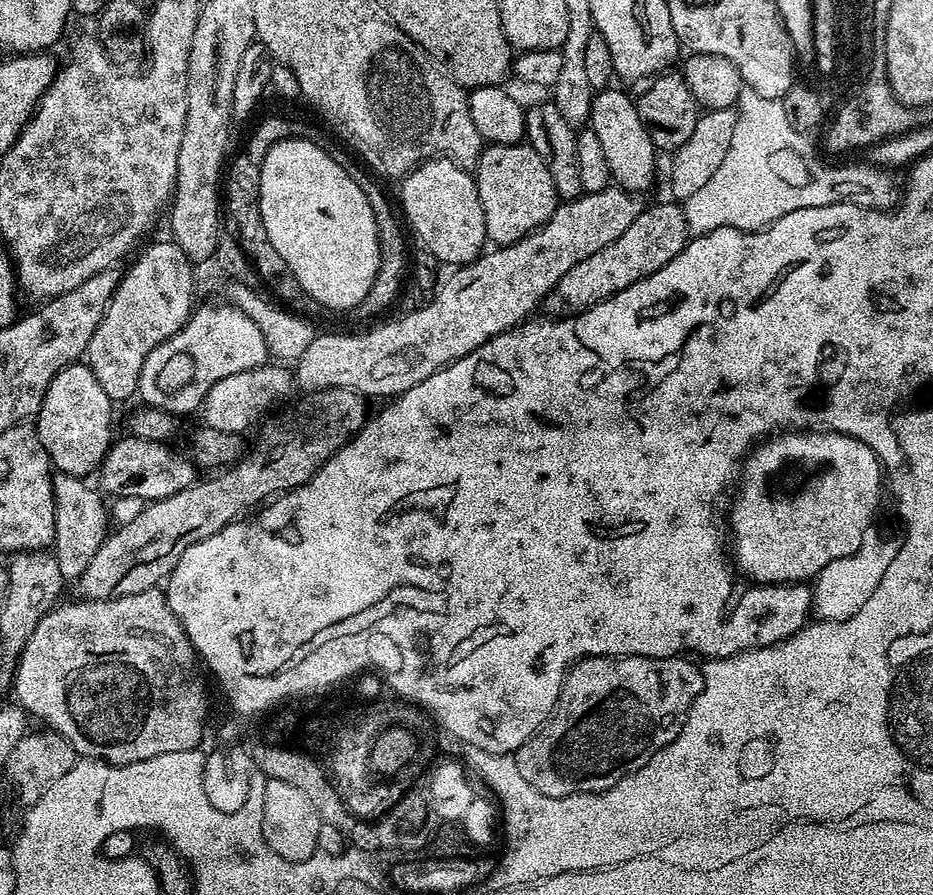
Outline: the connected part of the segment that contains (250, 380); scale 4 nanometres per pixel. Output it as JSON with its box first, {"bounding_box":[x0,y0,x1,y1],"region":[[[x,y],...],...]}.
{"bounding_box":[200,362,295,433],"region":[[[274,362],[253,371],[226,376],[210,388],[203,400],[200,407],[201,421],[205,427],[222,430],[223,433],[245,433],[246,429],[252,425],[255,427],[272,410],[270,408],[276,400],[286,397],[295,386],[293,371]]]}

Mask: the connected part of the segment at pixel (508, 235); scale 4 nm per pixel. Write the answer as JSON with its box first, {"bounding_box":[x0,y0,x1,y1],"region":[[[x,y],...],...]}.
{"bounding_box":[474,142,558,245],"region":[[[526,142],[518,144],[488,144],[480,153],[480,160],[474,169],[478,198],[482,202],[482,214],[486,218],[486,234],[493,245],[513,244],[526,238],[536,229],[542,227],[554,214],[558,197],[554,190],[554,182],[542,158],[538,158],[538,150],[534,150]]]}

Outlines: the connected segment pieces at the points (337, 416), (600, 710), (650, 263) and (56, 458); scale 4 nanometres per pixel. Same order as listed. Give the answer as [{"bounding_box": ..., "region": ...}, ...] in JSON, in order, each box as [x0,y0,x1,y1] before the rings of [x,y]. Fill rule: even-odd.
[{"bounding_box":[74,388,370,600],"region":[[[323,388],[301,397],[301,400],[294,401],[289,408],[282,409],[277,416],[269,415],[259,425],[260,437],[256,440],[256,449],[253,452],[251,449],[247,455],[219,474],[209,475],[212,476],[209,480],[197,479],[186,490],[170,494],[170,498],[145,503],[134,522],[126,522],[111,531],[98,554],[94,554],[94,558],[90,560],[90,566],[86,566],[79,580],[75,581],[74,588],[80,591],[77,593],[85,600],[113,600],[126,594],[142,594],[142,590],[150,590],[167,581],[178,558],[182,558],[184,551],[194,546],[194,542],[202,542],[218,534],[218,530],[222,530],[233,520],[241,519],[249,510],[302,486],[351,436],[360,431],[370,415],[370,409],[364,405],[367,404],[365,397],[349,388]]]},{"bounding_box":[514,655,704,798],"region":[[[683,655],[663,656],[662,658],[650,658],[649,656],[588,656],[584,660],[576,661],[569,668],[568,675],[565,676],[563,684],[560,685],[560,697],[556,700],[552,715],[548,717],[548,723],[540,731],[535,732],[514,753],[518,774],[522,774],[522,778],[526,778],[526,782],[530,782],[530,786],[534,786],[534,790],[538,790],[550,798],[562,798],[563,796],[577,796],[583,792],[604,792],[610,786],[617,784],[623,776],[629,776],[634,770],[646,766],[646,762],[650,762],[650,758],[654,758],[654,754],[658,750],[666,747],[680,733],[680,728],[684,725],[685,718],[688,717],[688,711],[694,702],[694,698],[698,698],[698,694],[704,685],[701,665],[699,663],[691,664],[690,661],[684,659],[688,658]]]},{"bounding_box":[542,202,690,318],"region":[[[676,202],[669,203],[652,204],[649,208],[647,205],[638,218],[634,218],[634,222],[610,242],[610,246],[602,246],[598,254],[590,254],[590,258],[578,262],[578,266],[574,266],[574,270],[567,272],[558,286],[550,290],[542,305],[543,311],[548,311],[545,313],[552,318],[579,316],[587,308],[618,294],[618,290],[626,290],[626,286],[634,286],[634,282],[654,274],[654,270],[662,270],[662,266],[673,260],[690,239],[683,207]]]},{"bounding_box":[34,362,114,478],"region":[[[77,362],[66,366],[58,374],[54,374],[54,378],[42,398],[42,406],[34,417],[34,427],[56,472],[88,478],[91,477],[91,472],[93,475],[99,469],[100,463],[104,461],[104,456],[114,440],[112,408],[114,408],[114,401],[108,397],[106,390],[102,390],[102,385],[98,382],[98,378],[94,378],[87,363]]]}]

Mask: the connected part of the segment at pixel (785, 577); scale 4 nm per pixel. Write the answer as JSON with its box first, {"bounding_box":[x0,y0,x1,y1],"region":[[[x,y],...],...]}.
{"bounding_box":[730,430,882,585],"region":[[[789,430],[783,434],[773,434],[763,442],[757,443],[749,451],[742,464],[742,475],[738,480],[740,493],[732,504],[732,536],[730,532],[730,556],[735,567],[744,576],[752,579],[753,585],[762,584],[798,584],[815,581],[816,576],[834,558],[846,558],[862,546],[862,538],[873,527],[872,519],[876,516],[876,507],[880,504],[880,472],[882,465],[876,456],[858,438],[847,436],[845,432],[814,432],[811,430]]]}

